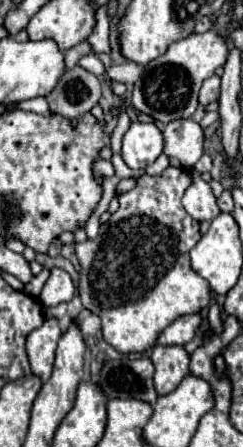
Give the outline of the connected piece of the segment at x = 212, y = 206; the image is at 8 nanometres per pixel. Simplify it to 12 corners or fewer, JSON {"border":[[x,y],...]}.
{"border":[[187,169],[191,185],[185,211],[197,221],[213,221],[221,211],[201,173]]}

